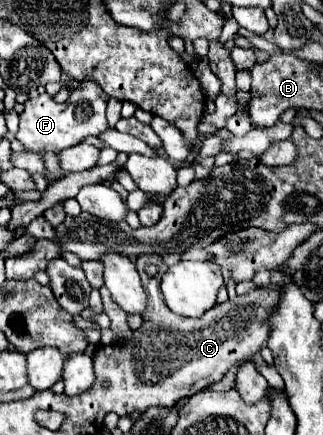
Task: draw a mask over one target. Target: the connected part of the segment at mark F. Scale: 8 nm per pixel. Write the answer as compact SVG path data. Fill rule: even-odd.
M83 81L83 91L77 91L71 95L69 101L57 103L47 93L33 95L27 103L23 113L19 115L19 131L17 139L31 151L61 151L71 145L81 143L89 135L101 135L109 129L107 117L105 117L105 105L107 105L107 93L93 81Z

